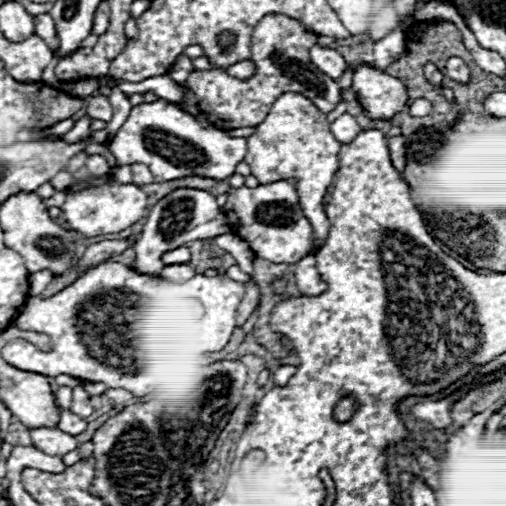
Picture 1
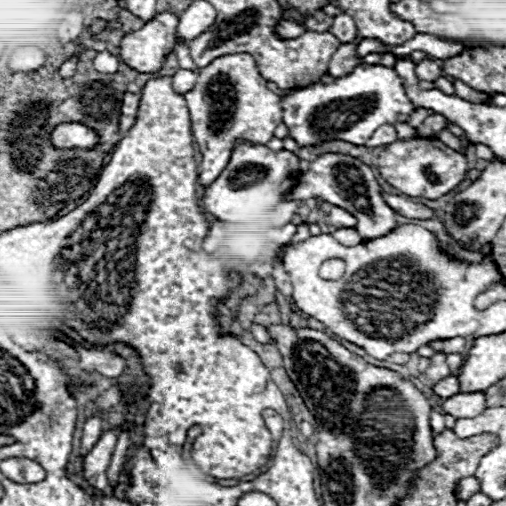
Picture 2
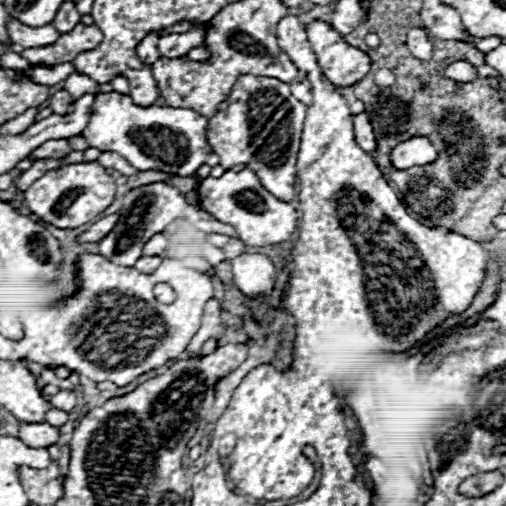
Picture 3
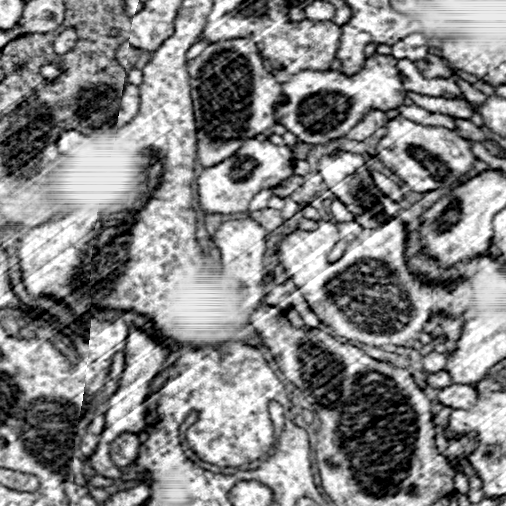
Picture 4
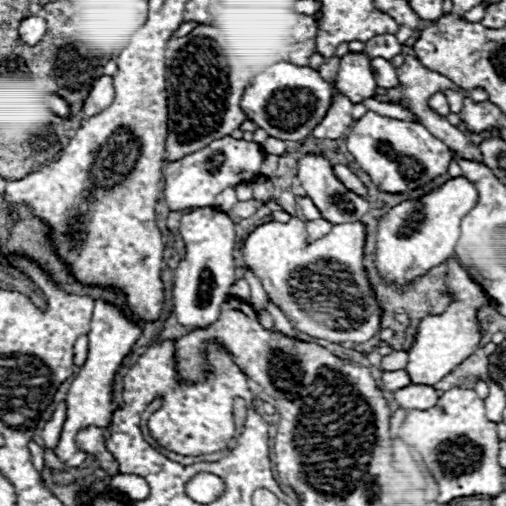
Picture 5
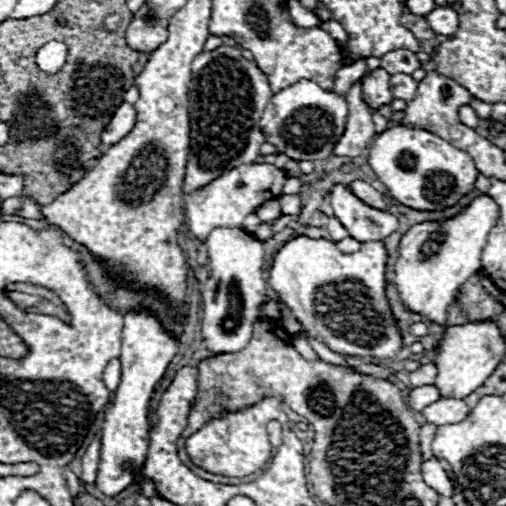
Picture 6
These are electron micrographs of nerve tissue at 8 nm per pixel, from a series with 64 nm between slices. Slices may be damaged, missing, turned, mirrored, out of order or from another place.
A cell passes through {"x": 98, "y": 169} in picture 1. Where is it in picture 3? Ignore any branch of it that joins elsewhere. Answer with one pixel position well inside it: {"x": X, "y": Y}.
{"x": 57, "y": 150}

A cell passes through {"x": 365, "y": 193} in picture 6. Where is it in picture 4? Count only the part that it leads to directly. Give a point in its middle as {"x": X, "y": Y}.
{"x": 389, "y": 189}

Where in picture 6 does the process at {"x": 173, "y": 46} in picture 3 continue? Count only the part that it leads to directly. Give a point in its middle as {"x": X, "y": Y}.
{"x": 334, "y": 29}

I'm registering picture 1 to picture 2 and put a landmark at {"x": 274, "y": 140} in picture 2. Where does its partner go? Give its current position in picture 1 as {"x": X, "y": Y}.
{"x": 252, "y": 181}

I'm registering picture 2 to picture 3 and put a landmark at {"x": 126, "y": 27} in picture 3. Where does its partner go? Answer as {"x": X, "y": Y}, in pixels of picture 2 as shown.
{"x": 361, "y": 2}

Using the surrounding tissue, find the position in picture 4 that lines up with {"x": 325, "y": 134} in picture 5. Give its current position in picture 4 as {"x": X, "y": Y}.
{"x": 352, "y": 139}

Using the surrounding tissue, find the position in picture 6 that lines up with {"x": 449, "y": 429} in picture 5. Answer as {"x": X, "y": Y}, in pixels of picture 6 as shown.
{"x": 485, "y": 441}

